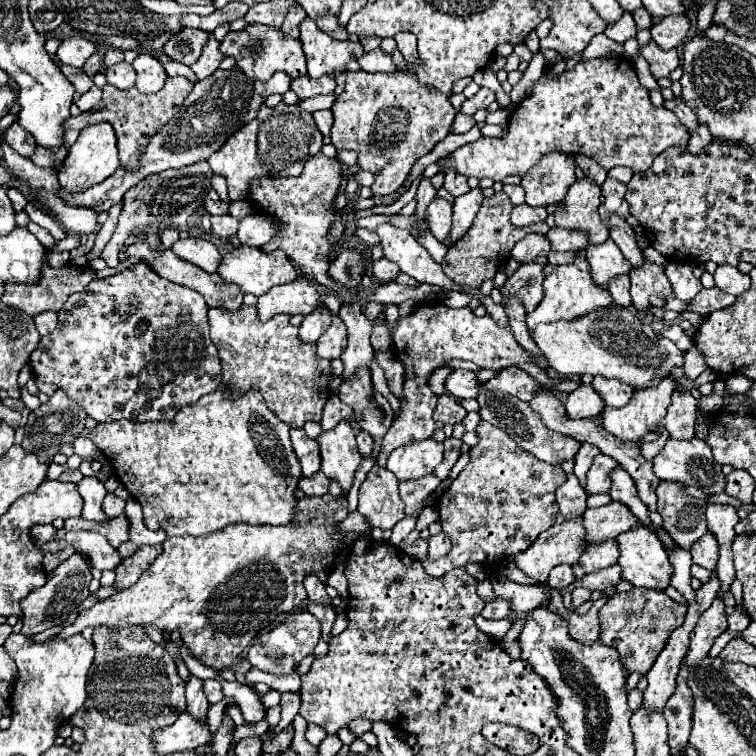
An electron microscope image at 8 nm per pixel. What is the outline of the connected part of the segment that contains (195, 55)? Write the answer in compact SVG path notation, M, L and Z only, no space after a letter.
M184 28L180 34L176 34L168 40L168 44L164 46L164 52L168 54L170 60L192 66L194 62L198 62L204 42L208 42L208 36L210 36L208 32Z

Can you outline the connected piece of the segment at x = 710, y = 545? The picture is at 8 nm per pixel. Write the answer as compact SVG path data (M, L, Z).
M706 532L702 538L698 538L692 548L692 560L694 564L702 566L702 568L708 568L708 570L714 570L716 568L716 562L718 562L718 544L716 544L716 538L712 532Z

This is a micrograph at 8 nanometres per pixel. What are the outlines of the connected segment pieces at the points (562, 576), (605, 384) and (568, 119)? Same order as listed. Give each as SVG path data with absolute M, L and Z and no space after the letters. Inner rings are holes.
M560 564L560 566L556 566L556 568L550 572L550 576L548 576L550 588L558 588L558 590L562 590L562 588L574 584L574 582L576 582L576 576L574 576L570 564Z
M594 376L592 386L604 398L606 406L612 406L612 408L620 408L626 402L630 402L632 392L634 392L632 386L616 380L616 378L604 378L604 376Z
M604 56L578 62L556 80L550 78L546 68L532 94L512 110L506 136L480 138L452 152L448 162L442 158L438 164L442 172L452 166L464 176L500 182L510 174L524 176L544 154L560 150L566 154L580 152L596 160L604 170L628 166L634 172L644 172L668 146L686 146L688 138L688 130L680 126L670 110L650 102L648 90L638 82L630 60L624 56Z

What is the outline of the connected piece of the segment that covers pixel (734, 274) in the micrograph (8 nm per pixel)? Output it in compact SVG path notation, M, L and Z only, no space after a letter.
M720 264L718 270L714 272L714 278L716 278L716 286L728 294L742 294L750 288L750 276L748 274L742 274L738 268L734 266L728 266L728 264Z

